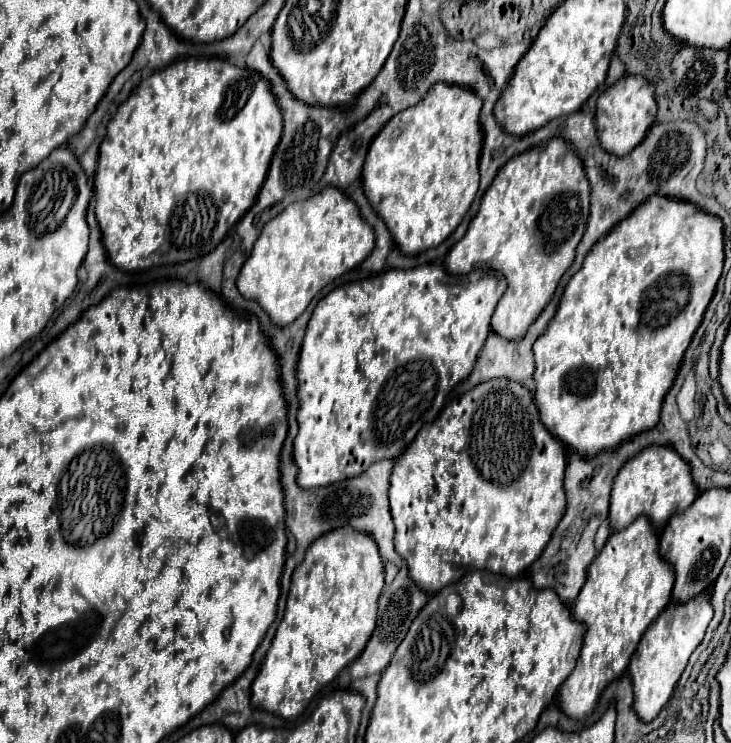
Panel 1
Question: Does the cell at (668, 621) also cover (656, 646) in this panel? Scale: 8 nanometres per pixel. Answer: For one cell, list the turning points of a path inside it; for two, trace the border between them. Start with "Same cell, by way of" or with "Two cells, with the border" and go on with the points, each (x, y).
Same cell, by way of (655, 632)

